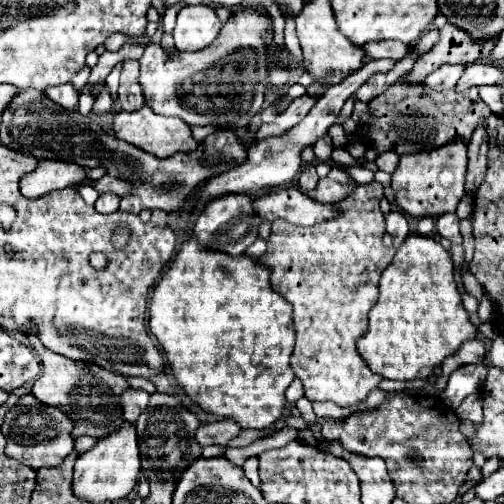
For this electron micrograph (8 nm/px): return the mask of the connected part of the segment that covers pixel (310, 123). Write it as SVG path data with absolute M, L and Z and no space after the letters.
M370 60L364 68L360 68L356 74L350 74L350 78L344 78L342 84L332 86L332 90L328 88L328 92L318 98L316 106L308 112L308 116L296 124L292 130L288 130L288 134L282 136L272 136L272 138L264 138L264 140L250 140L248 146L248 162L218 176L212 178L202 190L200 190L198 198L193 198L195 203L208 202L212 196L220 196L220 194L240 194L240 192L258 192L258 190L272 190L272 188L284 188L290 186L300 168L302 168L302 150L306 146L312 146L318 138L322 138L328 128L336 122L344 102L376 72L388 72L394 66L394 60Z

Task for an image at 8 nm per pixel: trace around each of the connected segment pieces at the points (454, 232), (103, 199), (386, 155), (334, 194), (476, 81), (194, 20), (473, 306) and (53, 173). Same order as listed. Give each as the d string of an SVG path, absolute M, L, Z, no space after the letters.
M442 214L438 220L436 220L436 230L442 238L448 238L456 244L462 244L462 234L460 234L460 220L456 214Z
M106 192L106 194L100 194L100 196L98 196L94 208L96 208L100 214L112 214L112 212L118 210L118 202L120 202L120 198L118 198L116 194Z
M382 152L382 154L376 156L376 164L378 164L378 168L384 170L384 172L388 172L388 174L392 174L392 172L396 170L398 160L400 160L400 156L398 156L396 152Z
M332 166L328 176L320 178L318 186L314 190L304 192L304 194L308 194L308 198L316 198L316 202L338 204L340 200L344 200L348 196L348 192L352 188L354 188L354 182L348 178L348 174L342 168Z
M472 64L466 66L464 74L460 76L460 82L456 84L456 92L464 92L470 86L484 86L484 84L496 84L502 78L502 70L494 64Z
M198 4L184 6L178 10L178 20L174 28L174 46L176 50L196 52L210 46L220 34L222 22L216 16L214 8Z
M464 292L462 300L464 300L464 308L468 310L468 316L472 316L472 322L476 326L476 330L478 330L480 324L482 324L482 320L478 318L478 302L476 302L476 298L472 298L468 292Z
M40 160L32 174L24 174L20 180L20 192L24 198L42 198L46 192L62 190L84 180L84 168L74 162Z

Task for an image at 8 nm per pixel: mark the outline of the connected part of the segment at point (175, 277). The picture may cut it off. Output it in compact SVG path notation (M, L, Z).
M190 238L170 262L150 298L150 332L156 336L172 374L184 394L204 412L232 418L240 428L268 428L286 410L284 392L294 380L290 354L294 350L292 306L272 290L270 270L248 256L230 258L222 252L200 250Z

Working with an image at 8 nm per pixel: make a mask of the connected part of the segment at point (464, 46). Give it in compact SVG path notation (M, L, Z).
M446 24L444 28L440 28L440 38L432 46L432 50L426 52L414 64L414 68L402 78L402 82L420 84L430 72L438 70L444 64L472 64L476 60L488 58L494 44L496 40L474 42L464 30L458 30L456 26Z

